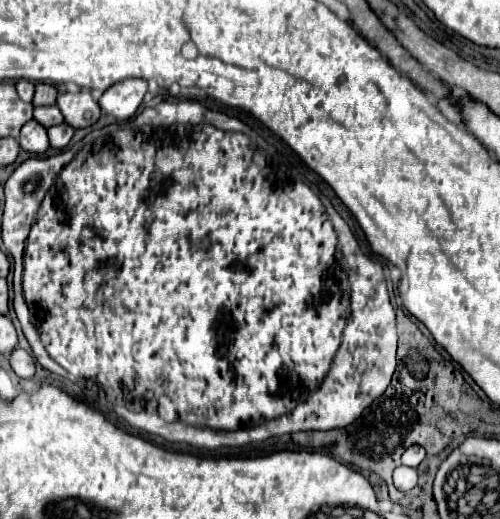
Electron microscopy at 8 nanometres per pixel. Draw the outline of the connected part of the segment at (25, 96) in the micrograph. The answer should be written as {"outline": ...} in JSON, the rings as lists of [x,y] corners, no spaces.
{"outline":[[[22,79],[22,81],[16,83],[16,91],[18,91],[18,95],[20,95],[22,101],[30,103],[30,101],[32,101],[32,95],[34,95],[34,83]]]}

